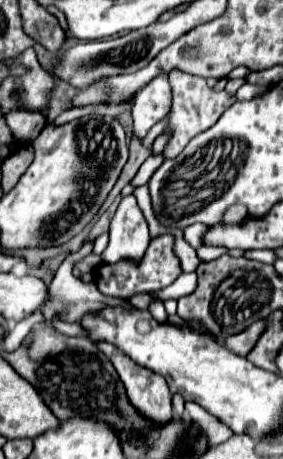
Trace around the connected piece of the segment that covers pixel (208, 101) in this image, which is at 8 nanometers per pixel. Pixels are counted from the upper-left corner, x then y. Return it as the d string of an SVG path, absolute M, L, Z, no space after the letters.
M171 70L171 72L169 72L169 78L171 78L171 86L173 86L173 106L171 106L167 130L173 130L173 136L171 136L169 144L165 146L163 154L165 154L165 158L175 158L175 154L179 154L193 136L209 130L209 128L219 120L219 116L221 116L229 106L235 104L235 96L229 96L225 90L213 92L213 90L205 84L203 78L185 74L185 72L181 72L181 70Z

